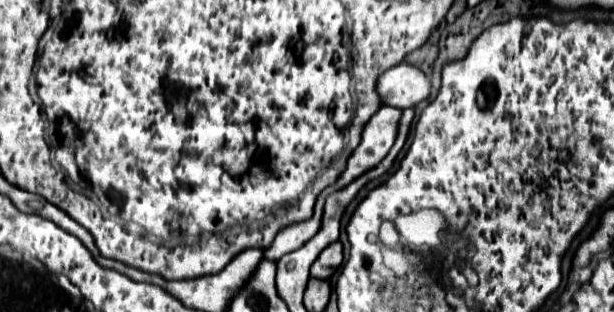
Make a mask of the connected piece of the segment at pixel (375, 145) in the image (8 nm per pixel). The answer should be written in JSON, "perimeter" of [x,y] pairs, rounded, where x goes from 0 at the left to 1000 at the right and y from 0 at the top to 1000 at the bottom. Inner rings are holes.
{"perimeter":[[[622,340],[603,378],[599,404],[593,404],[590,455],[586,455],[583,481],[570,500],[560,558],[550,571],[550,583],[544,596],[537,596],[534,609],[528,609],[528,622],[537,622],[544,609],[557,609],[560,596],[567,596],[567,583],[580,577],[596,545],[616,532],[616,519],[625,513],[625,500],[642,468],[648,397],[651,397],[651,372],[655,372],[651,346]]]}

